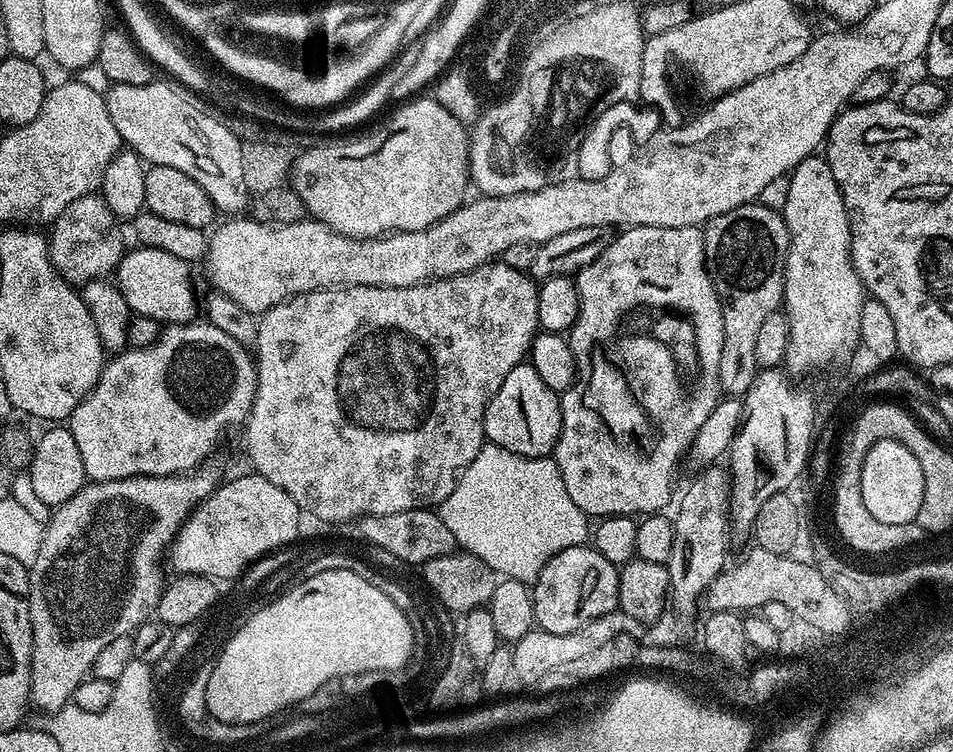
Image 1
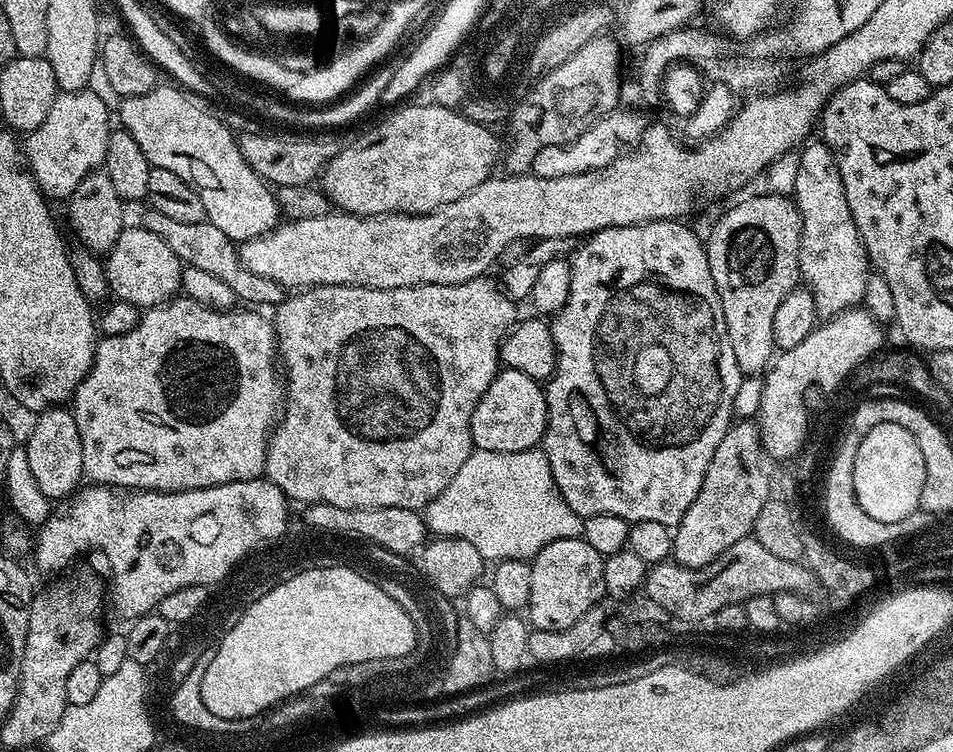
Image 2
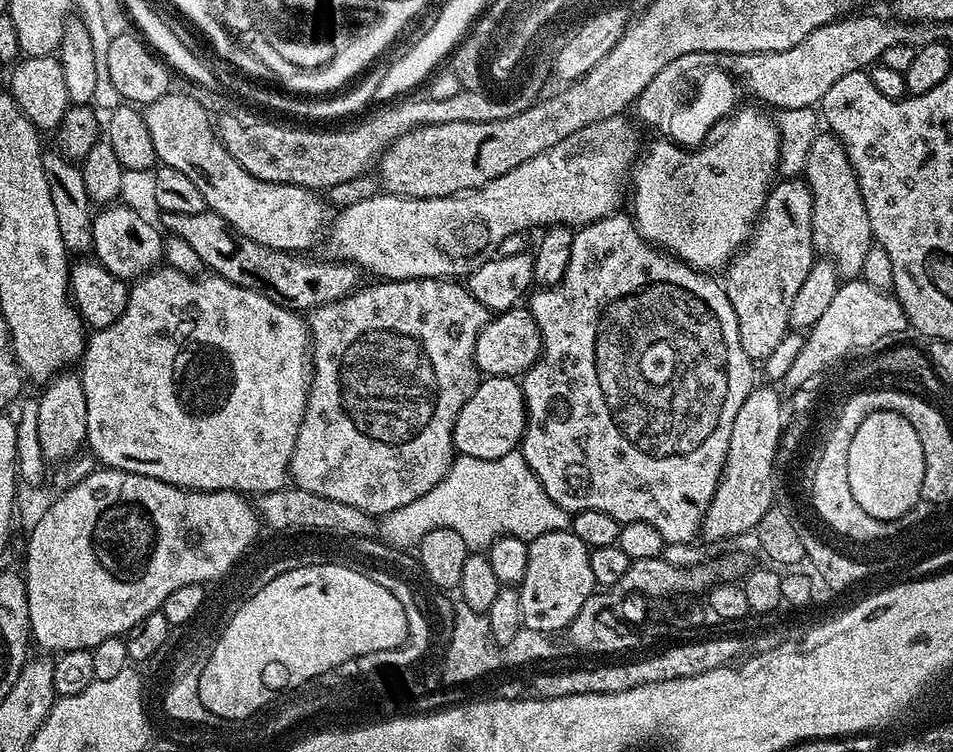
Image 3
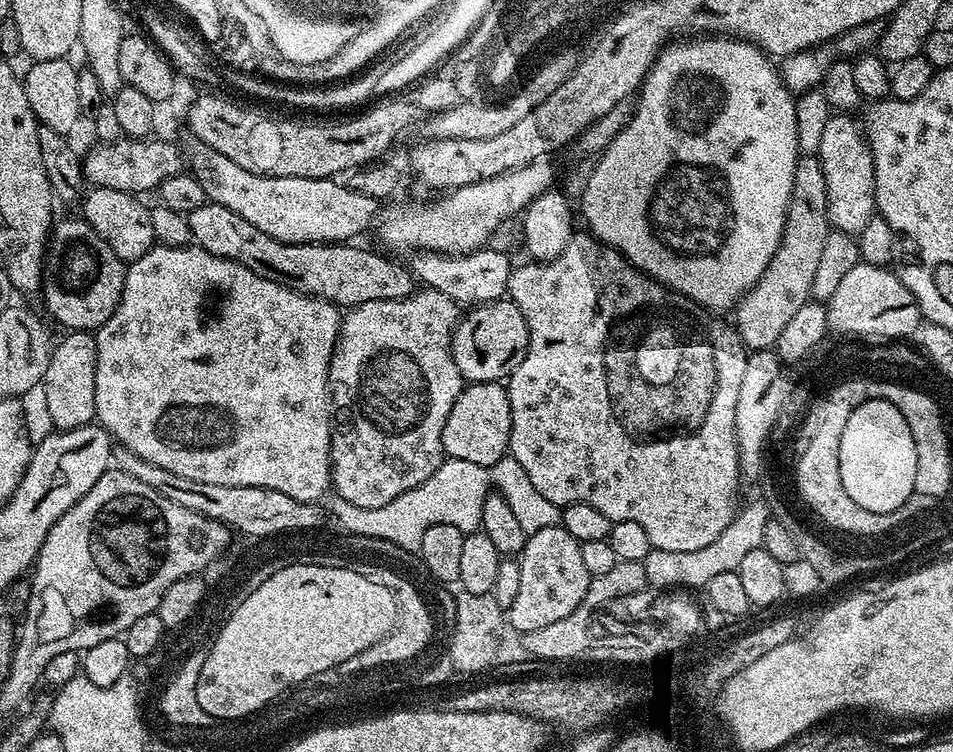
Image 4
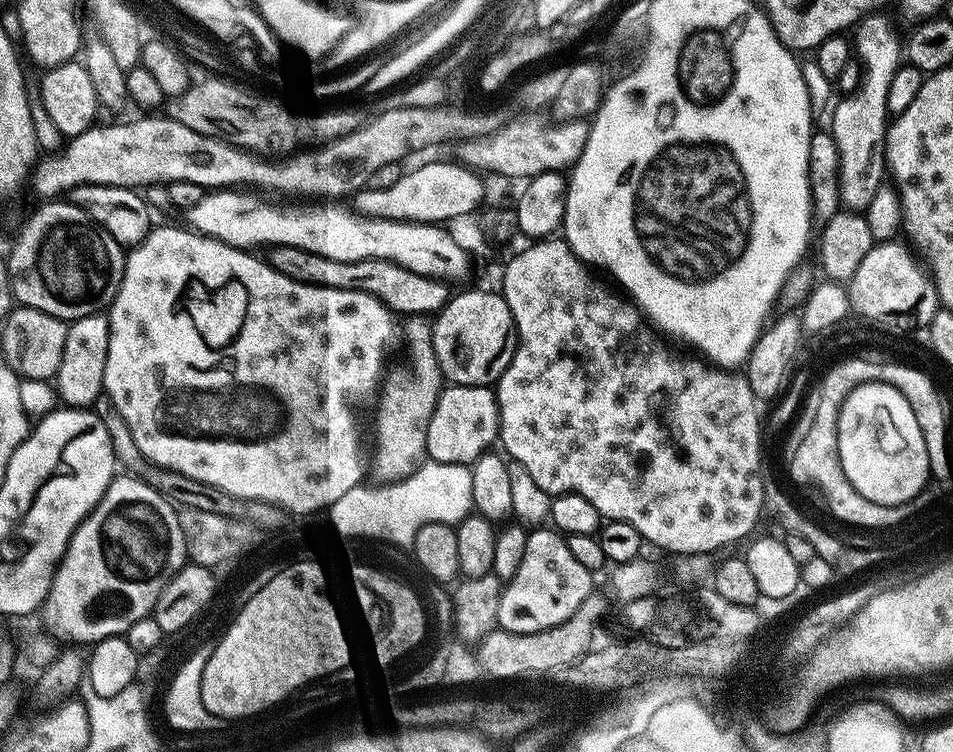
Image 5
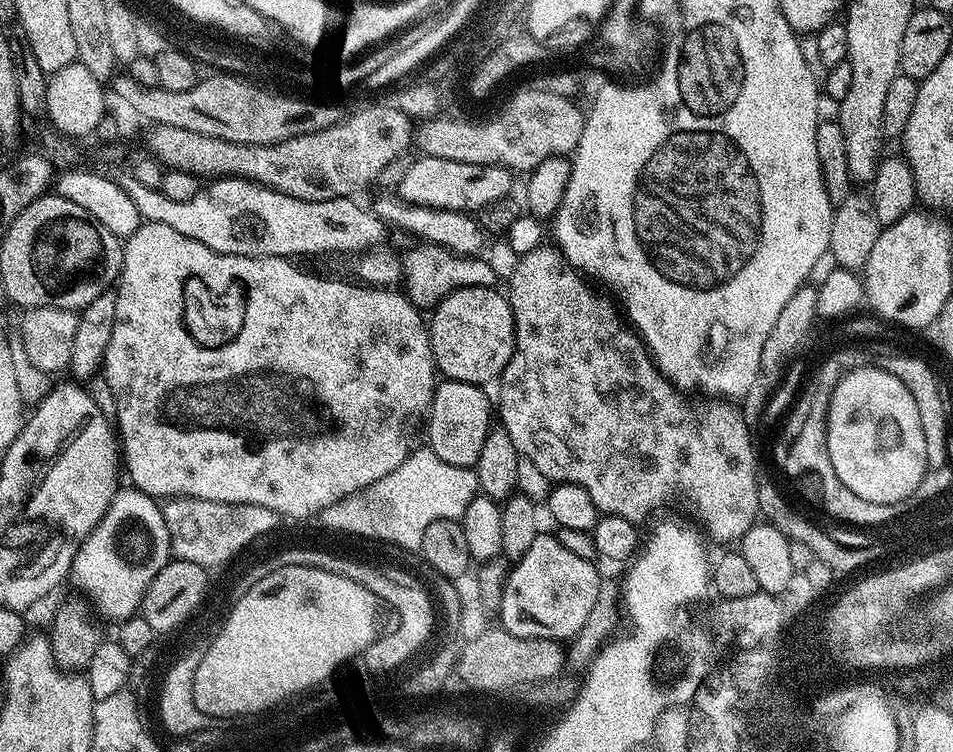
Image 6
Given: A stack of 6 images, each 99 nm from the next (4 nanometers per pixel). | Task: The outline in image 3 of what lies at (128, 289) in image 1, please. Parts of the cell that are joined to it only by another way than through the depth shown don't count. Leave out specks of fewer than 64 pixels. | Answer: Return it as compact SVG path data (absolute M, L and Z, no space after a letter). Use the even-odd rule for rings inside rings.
M124 202L101 207L92 218L92 252L95 259L119 280L135 282L148 275L164 259L165 237L153 221L152 224L142 213L127 208Z

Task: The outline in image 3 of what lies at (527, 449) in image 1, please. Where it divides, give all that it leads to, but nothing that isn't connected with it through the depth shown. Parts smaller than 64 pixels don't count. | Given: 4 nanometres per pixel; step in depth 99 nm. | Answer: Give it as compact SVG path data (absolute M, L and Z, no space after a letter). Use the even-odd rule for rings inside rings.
M509 376L485 377L463 404L455 420L454 442L457 453L487 460L502 458L521 445L526 424L527 408L521 383Z

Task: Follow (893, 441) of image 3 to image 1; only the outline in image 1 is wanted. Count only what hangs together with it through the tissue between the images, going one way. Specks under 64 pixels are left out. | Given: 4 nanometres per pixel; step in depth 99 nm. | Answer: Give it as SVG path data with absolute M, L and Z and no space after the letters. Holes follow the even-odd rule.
M879 440L870 449L864 459L864 465L860 471L860 485L862 486L862 497L866 507L881 522L888 523L910 523L915 521L923 496L922 466L918 466L918 458L902 446L897 440Z

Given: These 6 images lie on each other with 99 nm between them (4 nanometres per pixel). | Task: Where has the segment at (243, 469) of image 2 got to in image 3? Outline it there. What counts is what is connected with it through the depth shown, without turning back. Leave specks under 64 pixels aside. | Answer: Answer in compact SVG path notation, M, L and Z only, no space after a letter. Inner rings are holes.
M157 267L129 287L126 310L122 310L122 318L118 318L114 326L97 328L87 337L82 357L84 372L79 373L82 390L86 390L87 451L105 468L142 474L146 478L161 480L176 488L241 494L278 491L289 483L288 467L306 414L311 350L312 338L308 330L308 321L301 313L283 308L281 304L254 290L234 286L234 282L215 274L187 276L176 268Z

